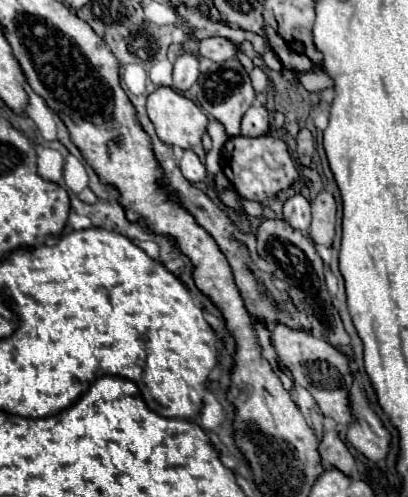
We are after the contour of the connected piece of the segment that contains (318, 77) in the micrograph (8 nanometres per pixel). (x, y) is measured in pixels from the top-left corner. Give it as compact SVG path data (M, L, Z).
M311 69L311 71L303 71L303 73L297 73L297 79L301 81L301 85L311 91L311 93L319 93L327 87L333 87L331 83L331 77L327 77L321 69Z

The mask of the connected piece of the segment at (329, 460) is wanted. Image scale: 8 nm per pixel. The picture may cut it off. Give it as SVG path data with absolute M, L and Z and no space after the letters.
M337 431L325 433L325 437L321 439L321 445L319 445L319 455L321 455L325 469L339 469L345 475L351 475L351 471L355 467L353 455L349 453L347 445L337 437Z

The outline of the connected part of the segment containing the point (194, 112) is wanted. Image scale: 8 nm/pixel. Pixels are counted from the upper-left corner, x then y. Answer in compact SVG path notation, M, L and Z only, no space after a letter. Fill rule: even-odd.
M159 87L147 99L147 115L149 115L151 123L155 125L157 137L163 143L167 143L171 147L179 147L181 151L191 149L193 153L197 153L197 157L201 161L205 161L205 151L203 151L203 145L201 145L201 137L207 133L209 119L191 99L183 97L181 93L177 93L171 87Z

